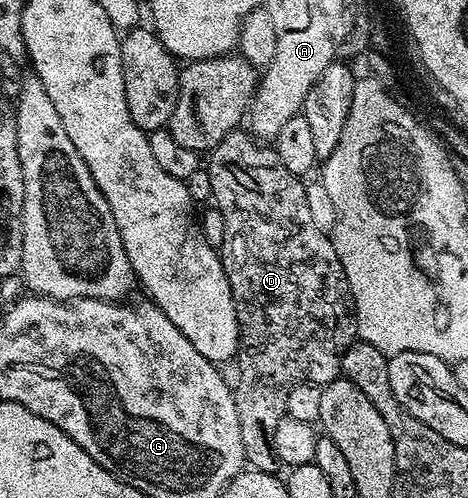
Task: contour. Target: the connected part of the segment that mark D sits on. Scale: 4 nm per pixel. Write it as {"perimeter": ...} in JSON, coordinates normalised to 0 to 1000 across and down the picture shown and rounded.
{"perimeter":[[[504,259],[487,267],[451,305],[438,327],[438,351],[442,343],[442,367],[451,373],[451,392],[459,398],[457,414],[481,436],[487,458],[502,456],[511,474],[502,480],[502,512],[511,528],[491,530],[485,536],[485,562],[494,574],[494,594],[502,614],[502,635],[511,655],[511,701],[506,707],[506,731],[511,729],[511,763],[500,763],[498,783],[502,787],[502,811],[506,813],[506,845],[515,853],[515,894],[519,896],[521,924],[543,944],[585,948],[598,936],[598,926],[588,916],[583,902],[583,869],[592,869],[592,853],[613,829],[613,807],[618,805],[618,781],[637,769],[679,769],[697,773],[726,751],[733,735],[733,713],[741,699],[763,681],[763,643],[759,637],[759,598],[750,592],[750,574],[741,562],[737,540],[720,516],[709,474],[688,466],[667,442],[660,414],[654,402],[654,373],[650,361],[637,351],[618,347],[609,331],[600,331],[600,315],[592,315],[585,293],[556,283],[543,271],[519,259]]]}

